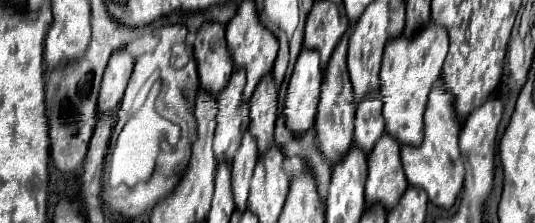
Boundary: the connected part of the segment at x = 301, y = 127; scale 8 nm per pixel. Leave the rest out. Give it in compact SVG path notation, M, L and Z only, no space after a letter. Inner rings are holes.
M304 49L304 53L300 53L294 65L294 73L284 103L286 127L294 135L302 135L308 129L312 129L316 107L320 101L320 83L322 83L320 55Z

